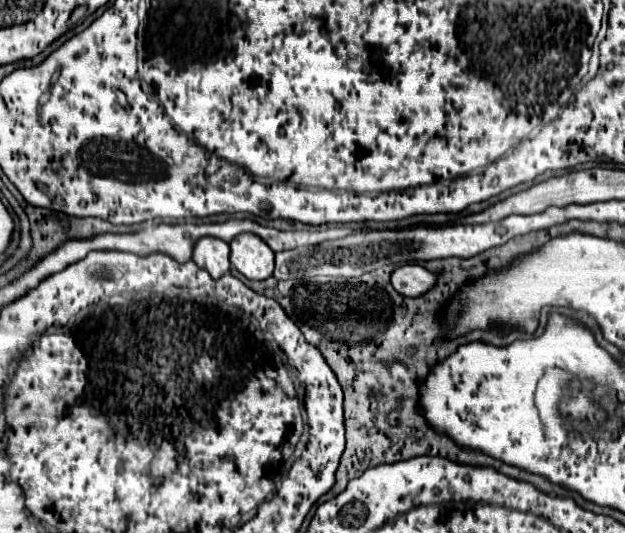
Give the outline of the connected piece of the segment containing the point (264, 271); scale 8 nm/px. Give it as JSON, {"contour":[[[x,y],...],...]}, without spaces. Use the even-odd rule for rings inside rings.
{"contour":[[[241,233],[231,241],[231,265],[247,279],[269,279],[273,275],[275,253],[253,233]]]}

